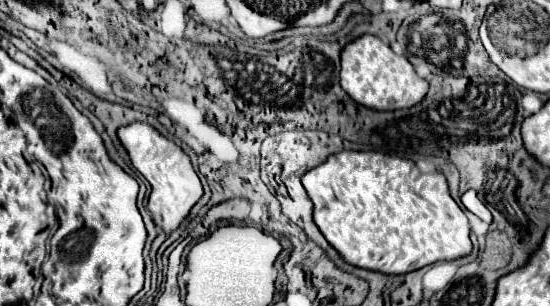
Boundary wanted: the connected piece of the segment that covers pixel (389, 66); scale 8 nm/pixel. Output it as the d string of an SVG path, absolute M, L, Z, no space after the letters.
M372 34L360 36L342 50L340 86L354 102L372 110L406 110L422 102L428 92L428 82L414 72L406 56L394 54L388 44Z

